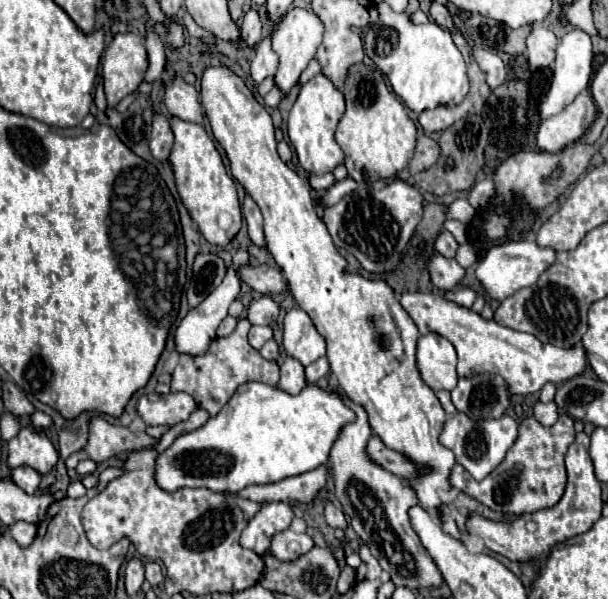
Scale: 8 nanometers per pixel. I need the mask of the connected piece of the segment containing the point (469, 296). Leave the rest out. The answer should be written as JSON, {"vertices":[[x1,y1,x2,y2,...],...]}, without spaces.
{"vertices":[[461,288,461,290,457,290,457,292,453,292,453,300,457,302,457,304,465,304,467,308,471,308,473,306,473,302,475,302,475,290,473,288]]}

